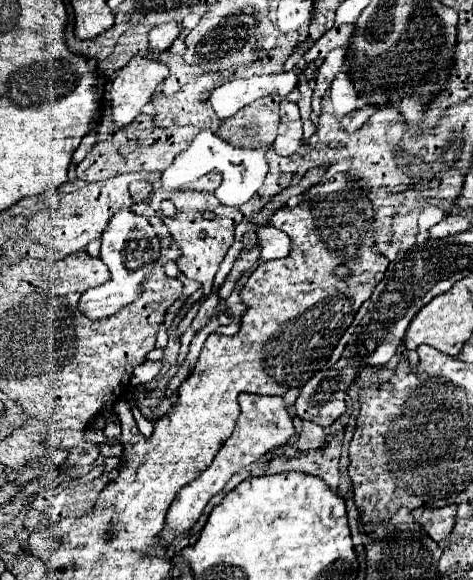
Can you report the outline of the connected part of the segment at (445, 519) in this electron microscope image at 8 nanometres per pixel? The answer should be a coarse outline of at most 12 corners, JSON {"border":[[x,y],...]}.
{"border":[[457,506],[417,508],[413,518],[437,542],[445,540]]}

